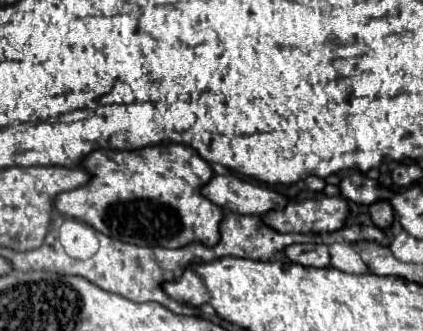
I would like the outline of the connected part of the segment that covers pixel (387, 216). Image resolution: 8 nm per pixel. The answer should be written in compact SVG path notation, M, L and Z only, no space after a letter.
M377 201L369 207L369 215L371 215L371 221L375 223L375 227L379 229L389 229L391 223L393 223L393 209L389 203L385 201Z

